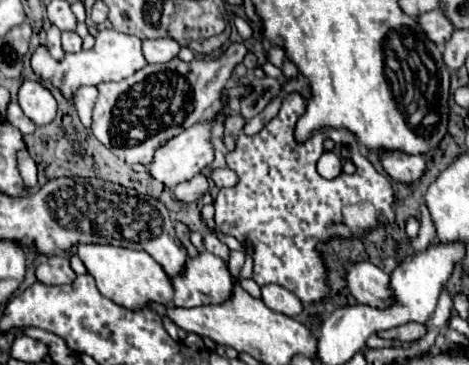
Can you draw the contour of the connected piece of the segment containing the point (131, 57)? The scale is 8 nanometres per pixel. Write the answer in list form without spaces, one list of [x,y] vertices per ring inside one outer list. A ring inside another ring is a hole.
[[[101,30],[95,38],[95,46],[91,50],[81,50],[77,54],[65,54],[63,60],[55,60],[49,54],[47,46],[37,46],[31,54],[31,68],[41,78],[51,82],[67,102],[73,102],[75,92],[81,86],[97,86],[101,82],[119,82],[123,78],[129,78],[137,70],[145,66],[145,58],[141,54],[141,40],[129,34],[121,34],[117,30]]]

